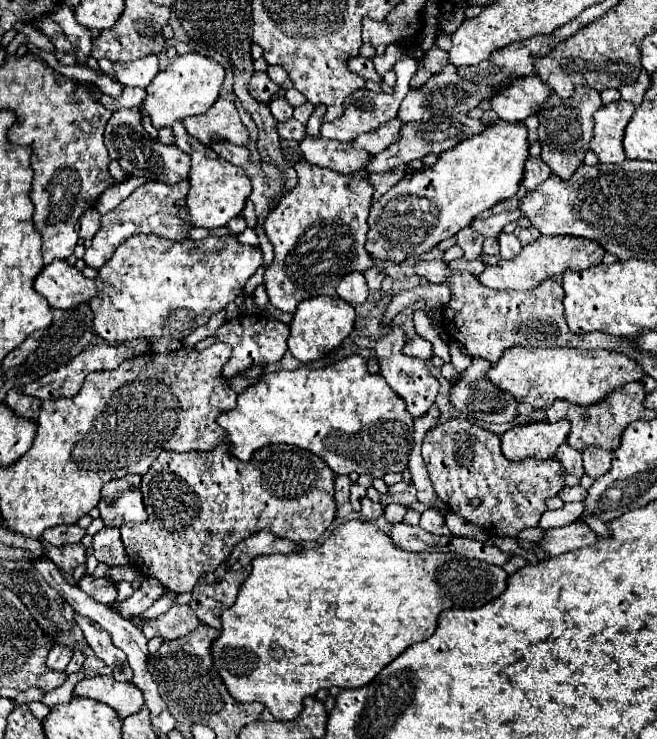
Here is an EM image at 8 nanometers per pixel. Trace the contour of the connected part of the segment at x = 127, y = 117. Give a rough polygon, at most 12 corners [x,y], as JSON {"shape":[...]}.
{"shape":[[120,108],[104,132],[128,176],[178,184],[188,154],[142,130],[140,108]]}

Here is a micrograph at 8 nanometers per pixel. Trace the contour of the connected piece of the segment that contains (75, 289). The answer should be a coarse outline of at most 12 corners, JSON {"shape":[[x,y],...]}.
{"shape":[[66,260],[42,268],[34,282],[52,308],[96,296],[94,280]]}

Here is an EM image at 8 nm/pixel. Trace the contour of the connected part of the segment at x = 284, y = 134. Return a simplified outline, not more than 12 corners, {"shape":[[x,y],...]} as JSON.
{"shape":[[290,118],[278,124],[280,138],[300,140],[306,126]]}

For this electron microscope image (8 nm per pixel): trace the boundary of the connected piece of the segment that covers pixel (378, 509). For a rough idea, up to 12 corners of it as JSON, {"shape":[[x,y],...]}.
{"shape":[[366,498],[360,500],[360,516],[376,520],[382,514],[378,502]]}

